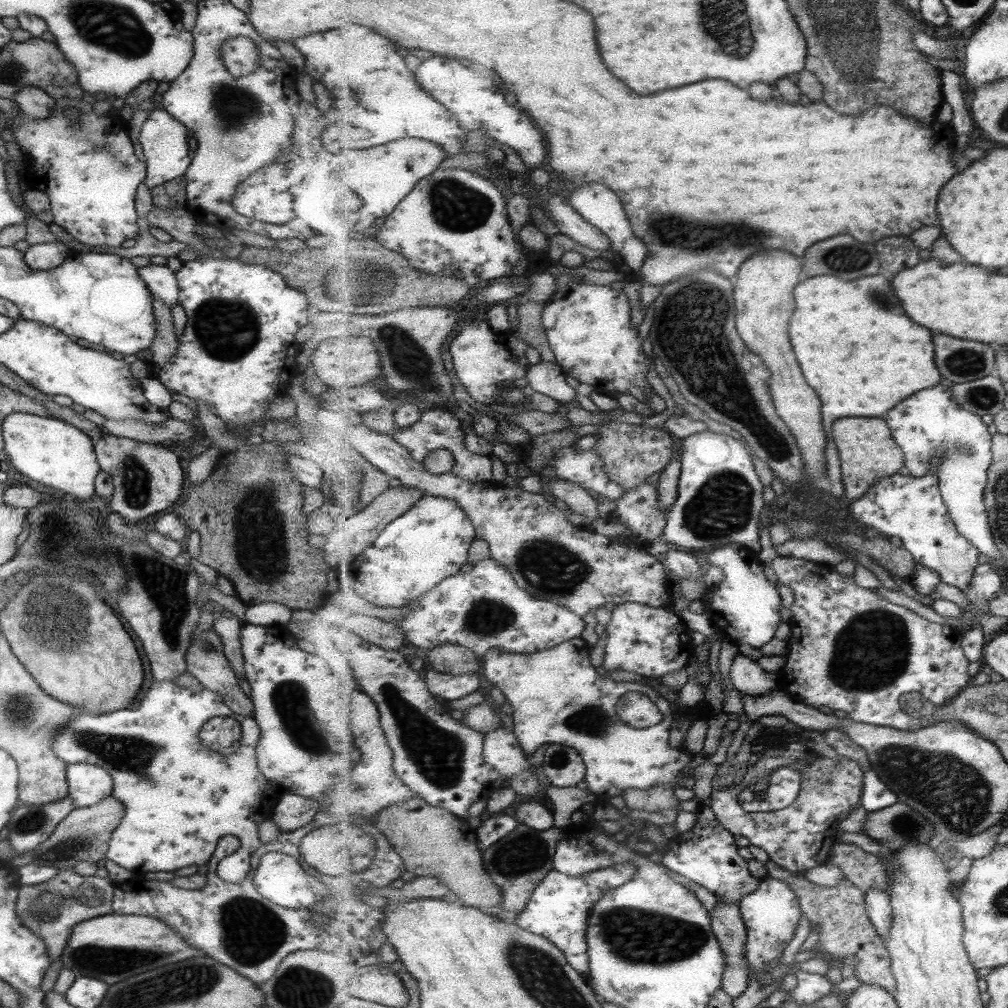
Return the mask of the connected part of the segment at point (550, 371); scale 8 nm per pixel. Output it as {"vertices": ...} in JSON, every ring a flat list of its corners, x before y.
{"vertices":[[541,360,531,364,527,372,528,386,532,392,543,394,558,403,575,402,577,390,565,382,566,375,560,366]]}

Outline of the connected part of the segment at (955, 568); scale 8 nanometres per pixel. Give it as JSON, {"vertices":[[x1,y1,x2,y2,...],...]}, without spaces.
{"vertices":[[938,450,936,456,930,460,930,465,932,466,930,473,924,477,917,478,911,474,905,476,897,473,893,476,882,478,865,494,865,498,859,498,859,500,850,504,850,512,856,520,872,526,885,534,885,536,898,536,902,540,903,546,914,556,916,562,938,572,942,582,945,582,945,584,950,584,965,592,972,585,976,568,984,560,982,552,958,529,942,498,938,468,945,456,946,452]]}

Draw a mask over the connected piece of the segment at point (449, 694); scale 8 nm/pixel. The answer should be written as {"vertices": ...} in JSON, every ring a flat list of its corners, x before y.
{"vertices":[[432,668,426,672,424,678,430,687,431,694,449,701,469,696,481,688,478,672,447,674]]}

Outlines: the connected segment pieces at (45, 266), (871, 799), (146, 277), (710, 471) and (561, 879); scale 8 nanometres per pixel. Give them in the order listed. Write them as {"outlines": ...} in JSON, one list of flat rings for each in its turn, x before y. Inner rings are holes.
{"outlines":[[[45,242,41,244,32,244,22,253,23,262,31,270,50,270,59,266,71,249,67,248,63,243]],[[873,768,864,773,864,788,864,806,868,813,886,809,900,801,898,794,879,778,879,773]],[[150,262,146,266,137,267,136,273,146,284,147,290,150,290,153,297,159,298,169,307,177,304,179,289,176,278,174,272,166,265,155,265]],[[707,431,683,439,677,503,668,513,664,535,647,544,644,550,661,563,670,542,681,550,700,550,704,554,731,543,739,543,759,553,759,526,765,500,753,457,746,444,729,434]],[[633,862,606,867,597,872,591,872,587,876,579,876,579,878,553,870,534,890,534,896,527,903,524,913,513,916,511,920,525,927,525,930,551,939,551,942,554,942,555,946,566,954,571,966,574,966,580,974,589,977,591,969,588,955,587,921,589,921,591,909,595,908,608,890,630,882,635,878,635,874,639,874,639,869,633,865]]]}

